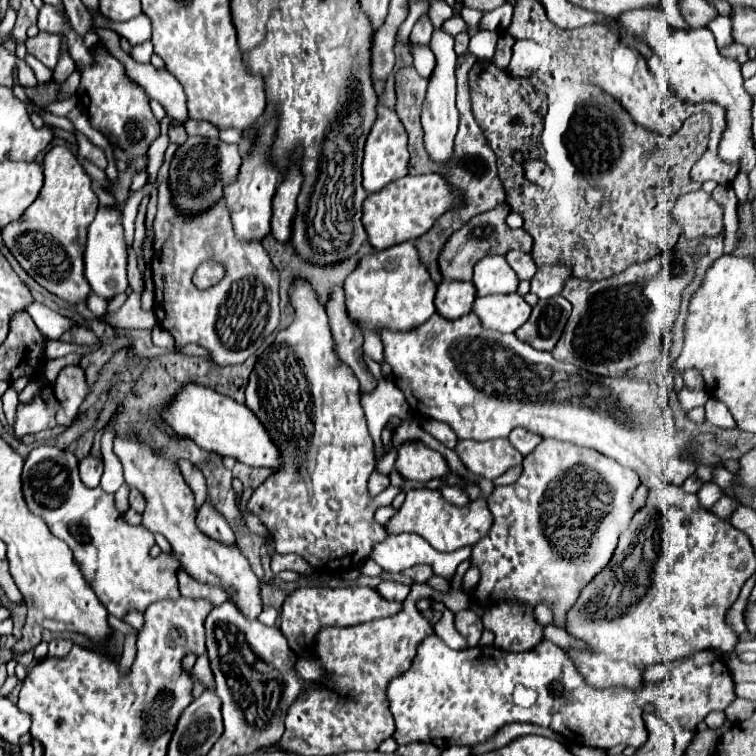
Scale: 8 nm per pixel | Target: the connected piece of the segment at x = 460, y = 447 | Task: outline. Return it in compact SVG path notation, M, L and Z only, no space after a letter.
M458 439L454 451L470 473L490 481L522 463L522 455L508 443L508 439L492 439L482 443Z

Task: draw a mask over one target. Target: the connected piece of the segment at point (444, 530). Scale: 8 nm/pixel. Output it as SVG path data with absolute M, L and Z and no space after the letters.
M420 487L420 489L410 489L406 493L404 505L398 509L398 515L386 525L386 529L392 535L404 533L404 531L420 533L436 551L456 551L456 549L464 547L464 545L478 543L490 531L492 519L494 517L492 517L492 513L488 509L488 503L482 497L470 501L464 507L456 507L456 505L450 505L442 497L440 489Z

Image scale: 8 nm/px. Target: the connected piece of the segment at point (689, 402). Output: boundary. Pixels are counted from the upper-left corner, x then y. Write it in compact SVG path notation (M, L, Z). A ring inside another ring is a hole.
M684 387L678 393L678 400L682 406L682 410L686 413L695 407L704 406L709 398L710 396L705 389L691 390Z

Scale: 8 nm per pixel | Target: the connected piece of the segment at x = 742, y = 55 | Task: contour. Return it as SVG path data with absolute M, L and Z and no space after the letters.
M736 43L736 45L732 45L732 47L728 47L728 49L722 49L724 53L726 53L726 57L730 57L730 59L734 59L734 61L738 61L740 65L744 65L750 57L748 57L748 49L744 47L744 45L740 45L740 43Z

